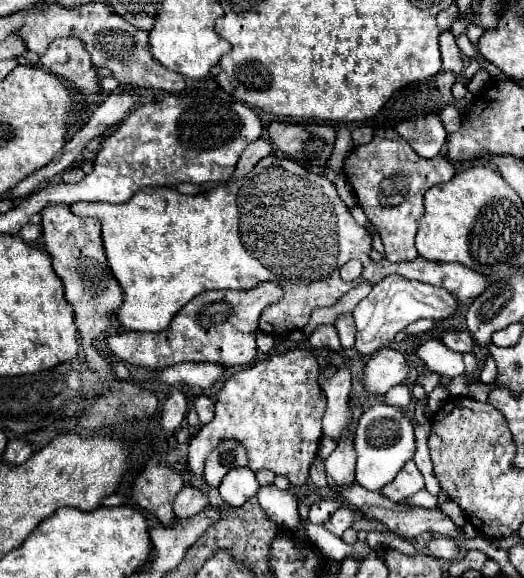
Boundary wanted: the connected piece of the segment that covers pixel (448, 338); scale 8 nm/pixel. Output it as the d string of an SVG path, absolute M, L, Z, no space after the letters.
M446 330L442 332L442 342L444 346L448 346L450 350L456 350L456 352L472 352L472 336L466 332L466 330Z

